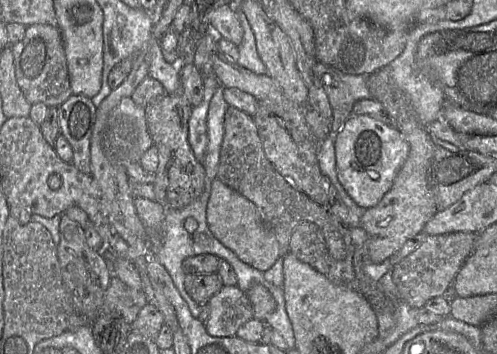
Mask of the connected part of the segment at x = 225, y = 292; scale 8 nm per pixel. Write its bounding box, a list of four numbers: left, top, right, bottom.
[205,285,254,337]

